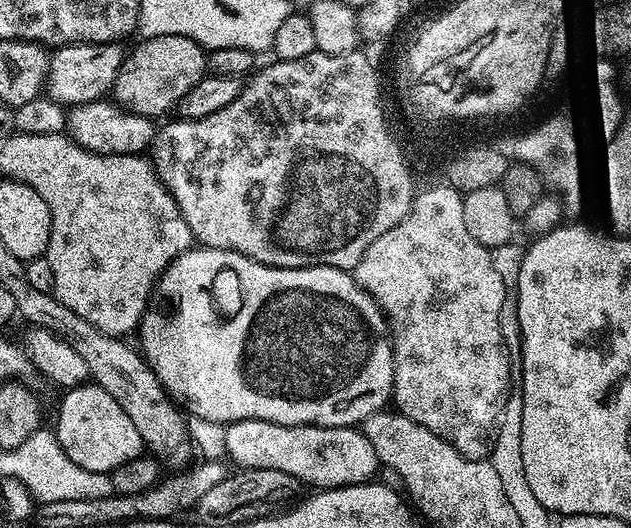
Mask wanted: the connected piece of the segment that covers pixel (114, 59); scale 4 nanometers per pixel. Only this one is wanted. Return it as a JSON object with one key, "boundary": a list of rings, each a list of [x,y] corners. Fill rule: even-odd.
{"boundary":[[[67,43],[58,46],[49,56],[44,94],[69,107],[106,98],[113,88],[121,62],[126,57],[126,52],[121,49],[121,43]]]}

